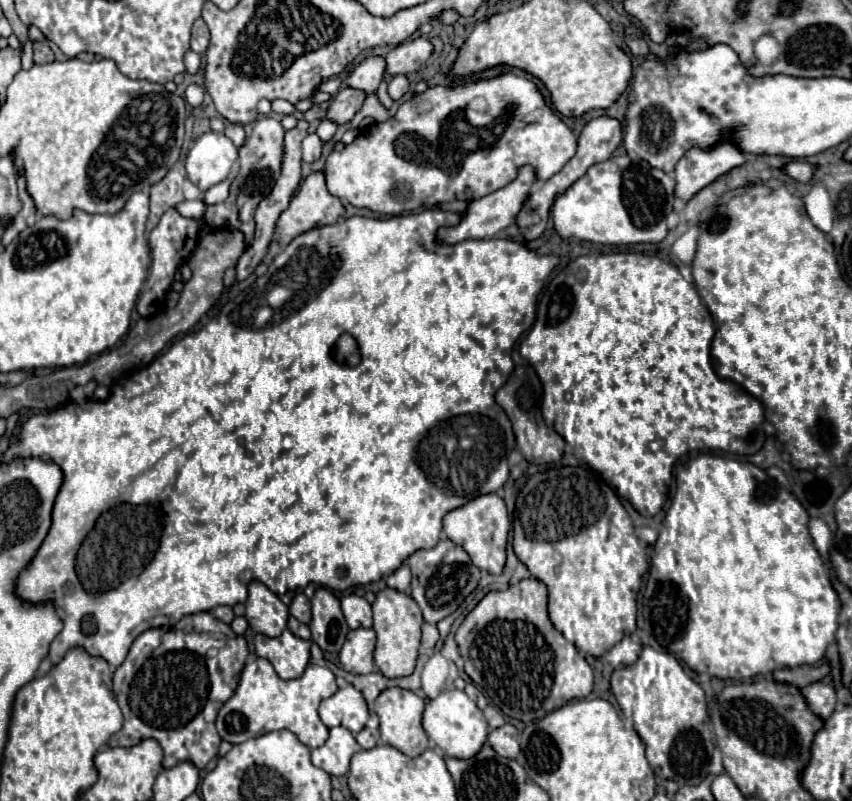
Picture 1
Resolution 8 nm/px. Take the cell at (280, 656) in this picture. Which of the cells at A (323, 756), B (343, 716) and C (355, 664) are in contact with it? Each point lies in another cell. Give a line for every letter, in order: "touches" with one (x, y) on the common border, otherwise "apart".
A: apart
B: apart
C: apart

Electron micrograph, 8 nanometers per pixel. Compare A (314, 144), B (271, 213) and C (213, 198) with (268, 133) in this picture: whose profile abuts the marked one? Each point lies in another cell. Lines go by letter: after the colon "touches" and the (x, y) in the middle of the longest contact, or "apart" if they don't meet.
A: apart
B: touches (271, 188)
C: touches (225, 198)

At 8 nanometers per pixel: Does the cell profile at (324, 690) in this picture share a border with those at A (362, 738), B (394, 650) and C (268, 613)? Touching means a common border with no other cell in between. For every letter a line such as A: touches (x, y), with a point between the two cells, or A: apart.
A: apart
B: apart
C: apart

